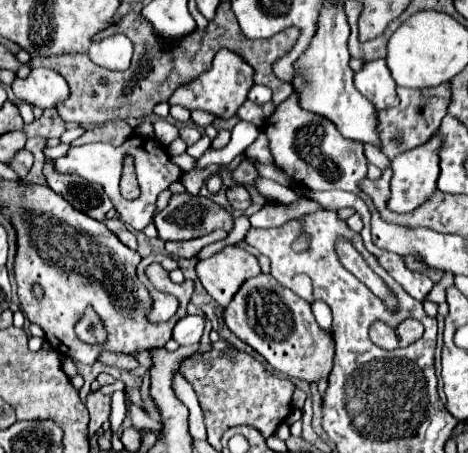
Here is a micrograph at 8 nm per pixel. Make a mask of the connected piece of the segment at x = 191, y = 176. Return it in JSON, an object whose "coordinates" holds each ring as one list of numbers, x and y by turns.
{"coordinates":[[210,165,203,170,192,169,192,171,183,172,180,179,186,190,192,195,197,195,204,185,206,178,210,175,219,173,220,168,216,165]]}

